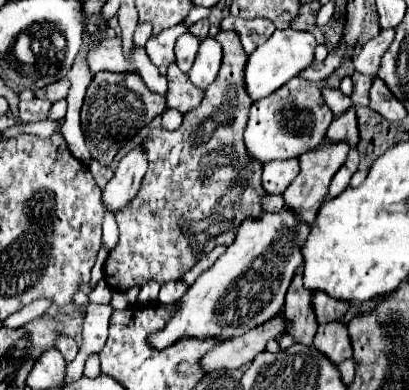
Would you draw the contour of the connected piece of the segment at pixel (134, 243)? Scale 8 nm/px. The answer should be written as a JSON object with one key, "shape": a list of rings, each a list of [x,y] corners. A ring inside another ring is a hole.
{"shape":[[[219,31],[215,39],[223,47],[223,63],[215,83],[205,91],[201,105],[185,115],[183,125],[177,131],[151,129],[145,139],[149,169],[143,177],[141,189],[135,199],[115,213],[119,241],[105,263],[105,281],[113,289],[127,291],[133,285],[145,285],[151,279],[159,281],[161,285],[181,279],[215,245],[231,245],[245,217],[261,215],[261,199],[267,197],[267,191],[261,187],[263,163],[247,153],[243,141],[249,107],[253,103],[245,87],[247,53],[241,47],[237,31]]]}

